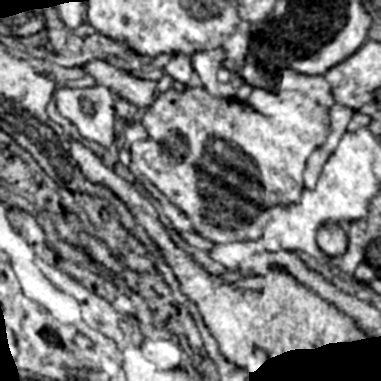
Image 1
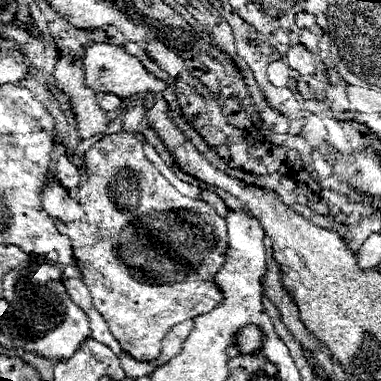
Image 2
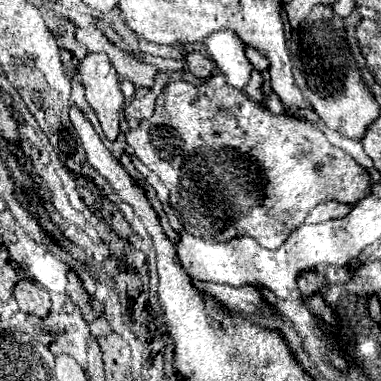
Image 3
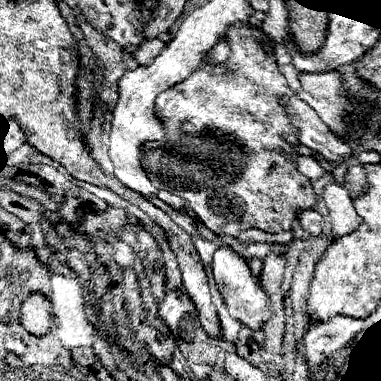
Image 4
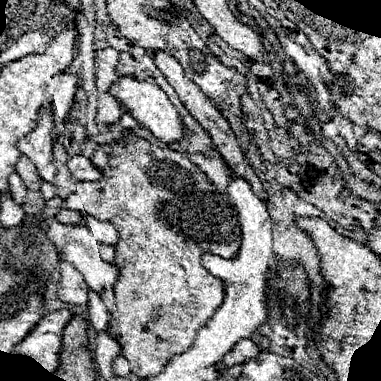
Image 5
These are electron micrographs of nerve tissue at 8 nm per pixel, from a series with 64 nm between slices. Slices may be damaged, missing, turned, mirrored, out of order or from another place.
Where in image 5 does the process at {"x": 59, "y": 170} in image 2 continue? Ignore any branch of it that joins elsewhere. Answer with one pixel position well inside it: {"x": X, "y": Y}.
{"x": 81, "y": 168}

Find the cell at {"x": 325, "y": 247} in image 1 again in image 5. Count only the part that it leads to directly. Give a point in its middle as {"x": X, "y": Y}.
{"x": 244, "y": 351}

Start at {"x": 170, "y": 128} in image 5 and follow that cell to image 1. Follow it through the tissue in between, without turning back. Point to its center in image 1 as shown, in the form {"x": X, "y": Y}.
{"x": 92, "y": 109}

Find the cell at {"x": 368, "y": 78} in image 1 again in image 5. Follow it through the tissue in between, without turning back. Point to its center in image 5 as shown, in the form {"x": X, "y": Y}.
{"x": 42, "y": 351}

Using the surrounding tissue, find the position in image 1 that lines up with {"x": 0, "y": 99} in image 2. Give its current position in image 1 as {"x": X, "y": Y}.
{"x": 105, "y": 10}

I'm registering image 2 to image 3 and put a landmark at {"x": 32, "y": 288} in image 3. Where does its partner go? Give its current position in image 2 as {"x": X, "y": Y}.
{"x": 291, "y": 58}

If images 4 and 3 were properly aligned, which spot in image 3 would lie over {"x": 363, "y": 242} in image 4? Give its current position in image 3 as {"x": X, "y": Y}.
{"x": 202, "y": 14}

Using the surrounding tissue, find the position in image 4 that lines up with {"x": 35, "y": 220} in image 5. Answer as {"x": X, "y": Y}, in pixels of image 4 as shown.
{"x": 347, "y": 152}

